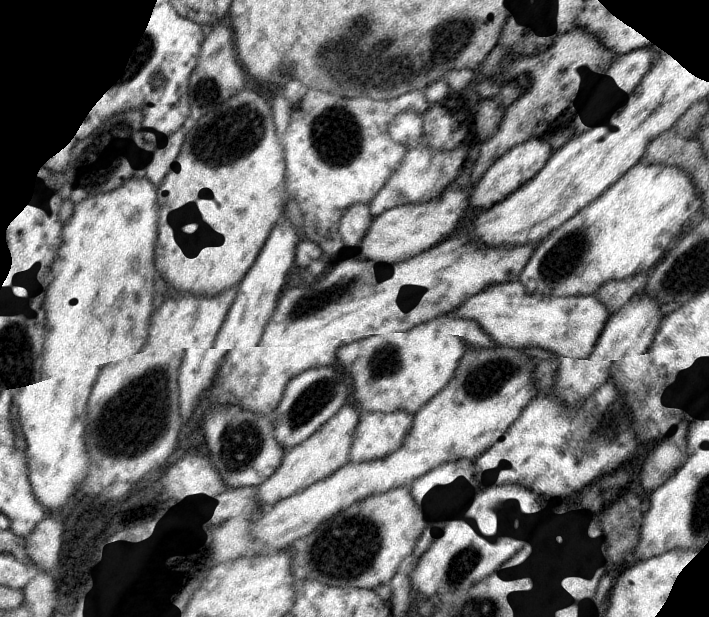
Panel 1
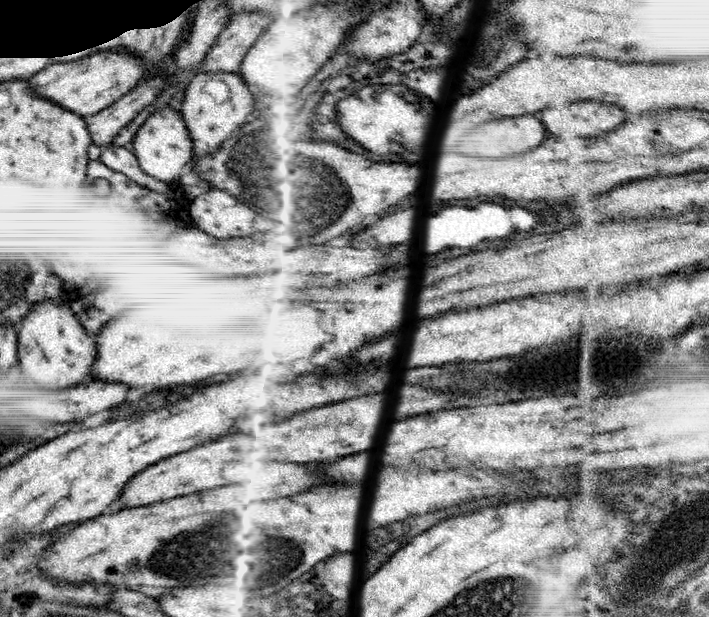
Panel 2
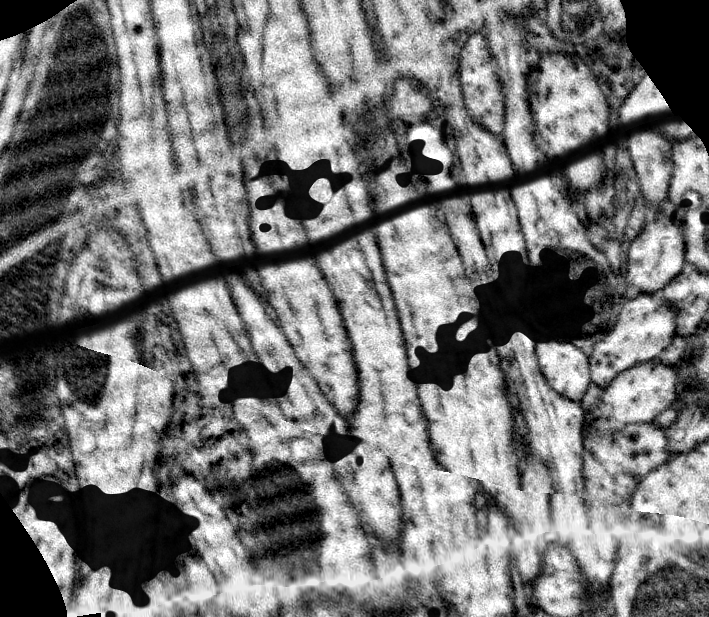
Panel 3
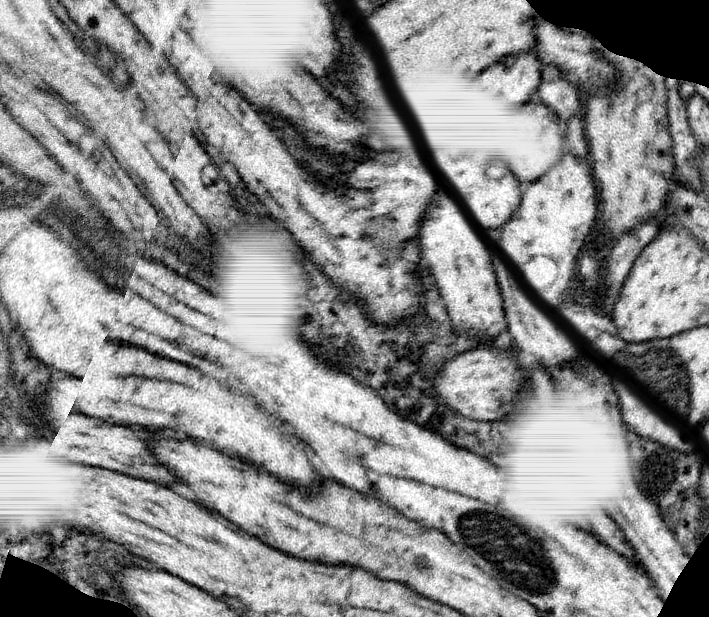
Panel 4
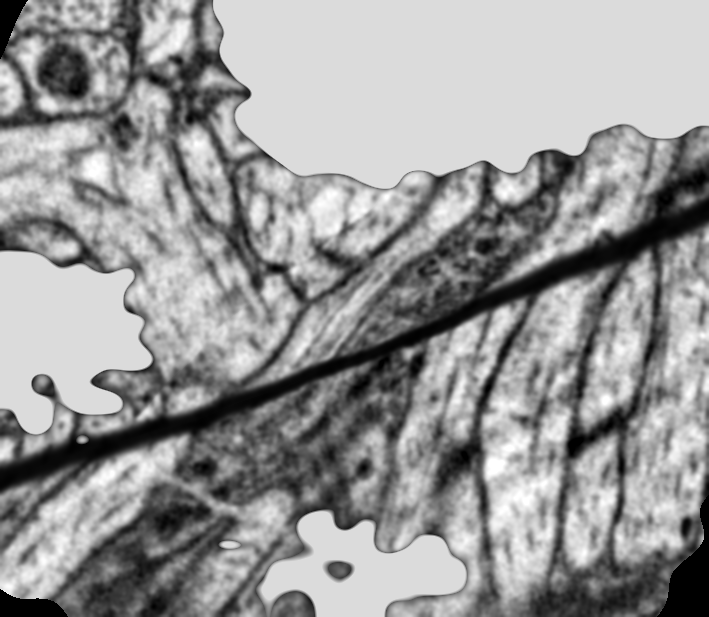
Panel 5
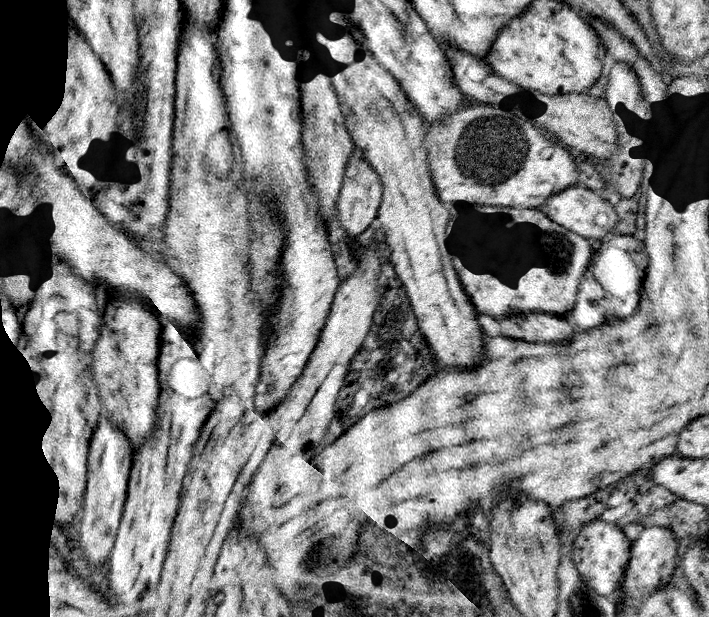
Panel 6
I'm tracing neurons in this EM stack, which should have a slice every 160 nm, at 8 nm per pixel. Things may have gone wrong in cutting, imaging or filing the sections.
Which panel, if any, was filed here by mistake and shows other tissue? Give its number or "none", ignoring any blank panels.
1

